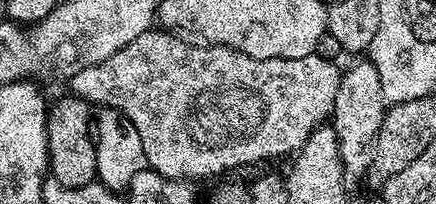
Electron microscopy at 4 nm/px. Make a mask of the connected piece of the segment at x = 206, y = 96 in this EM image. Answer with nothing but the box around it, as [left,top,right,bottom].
[67,28,342,180]

